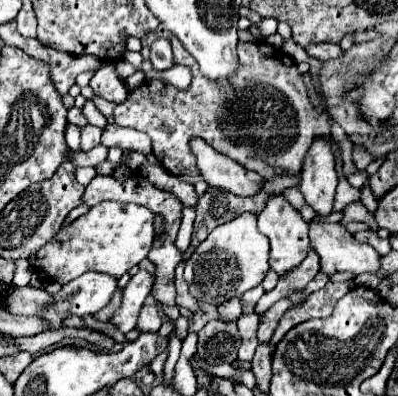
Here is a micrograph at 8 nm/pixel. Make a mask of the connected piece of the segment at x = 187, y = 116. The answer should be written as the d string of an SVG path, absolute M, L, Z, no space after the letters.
M172 35L172 53L174 53L174 65L186 65L192 71L192 83L186 91L176 89L174 85L162 81L162 79L146 79L138 89L128 93L128 99L114 109L116 125L138 129L150 135L152 139L152 153L162 163L164 169L174 173L174 167L182 167L182 171L190 175L200 175L196 167L196 157L190 149L190 139L198 137L210 143L218 153L234 159L248 171L260 173L264 179L270 179L274 175L300 175L302 171L302 159L306 151L310 149L310 143L318 137L330 139L330 117L326 113L318 113L310 99L306 85L302 81L302 73L296 69L296 63L290 55L286 55L282 49L268 45L266 41L238 41L238 71L230 75L230 85L218 87L218 83L210 83L210 79L202 77L198 71L198 63L192 59L192 55L182 47L182 43Z

